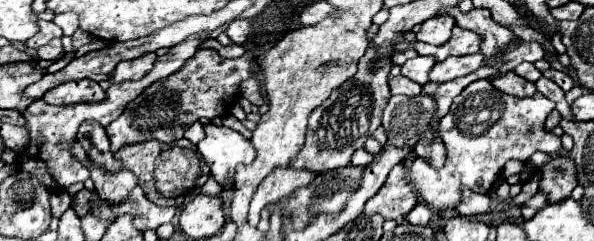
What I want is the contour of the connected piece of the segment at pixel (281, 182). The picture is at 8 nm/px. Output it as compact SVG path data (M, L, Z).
M274 169L258 187L252 203L250 203L250 213L248 213L248 221L250 225L258 225L260 221L260 211L270 205L276 203L284 197L292 197L292 193L304 185L310 185L318 175L316 173L308 173L308 171L300 171L300 169Z

